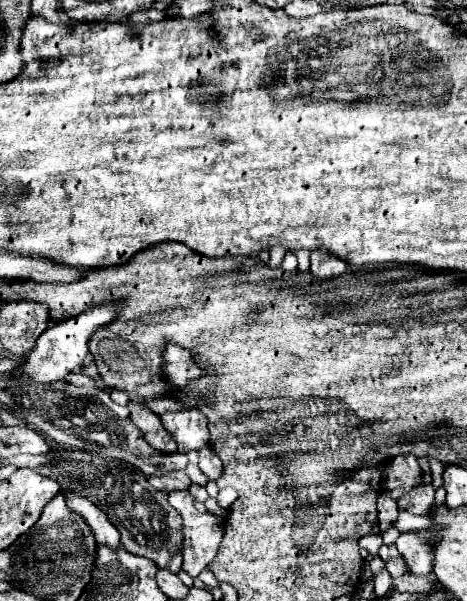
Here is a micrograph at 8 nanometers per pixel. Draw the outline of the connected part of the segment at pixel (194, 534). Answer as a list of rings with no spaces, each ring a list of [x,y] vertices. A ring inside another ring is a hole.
[[[172,491],[168,501],[184,519],[184,565],[190,577],[198,577],[202,569],[216,557],[224,534],[224,519],[209,512],[200,513],[188,491]]]

